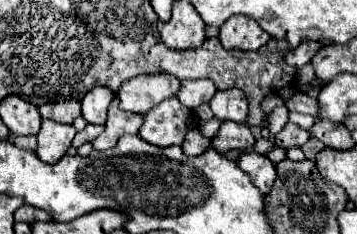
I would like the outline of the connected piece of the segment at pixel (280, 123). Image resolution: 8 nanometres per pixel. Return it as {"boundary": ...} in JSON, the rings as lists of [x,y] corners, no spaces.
{"boundary":[[[279,106],[279,108],[275,108],[275,110],[267,116],[267,130],[275,136],[277,132],[283,130],[283,126],[287,124],[287,120],[289,120],[289,110],[287,110],[285,106]]]}

